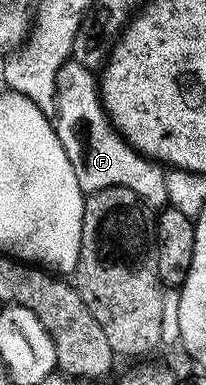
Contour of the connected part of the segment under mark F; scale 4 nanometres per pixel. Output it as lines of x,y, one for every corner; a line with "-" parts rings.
72,57
57,72
55,87
54,126
66,156
74,167
80,189
89,195
104,187
128,187
146,202
147,208
156,211
164,209
169,204
165,168
138,153
119,136
102,106
93,70
87,69

